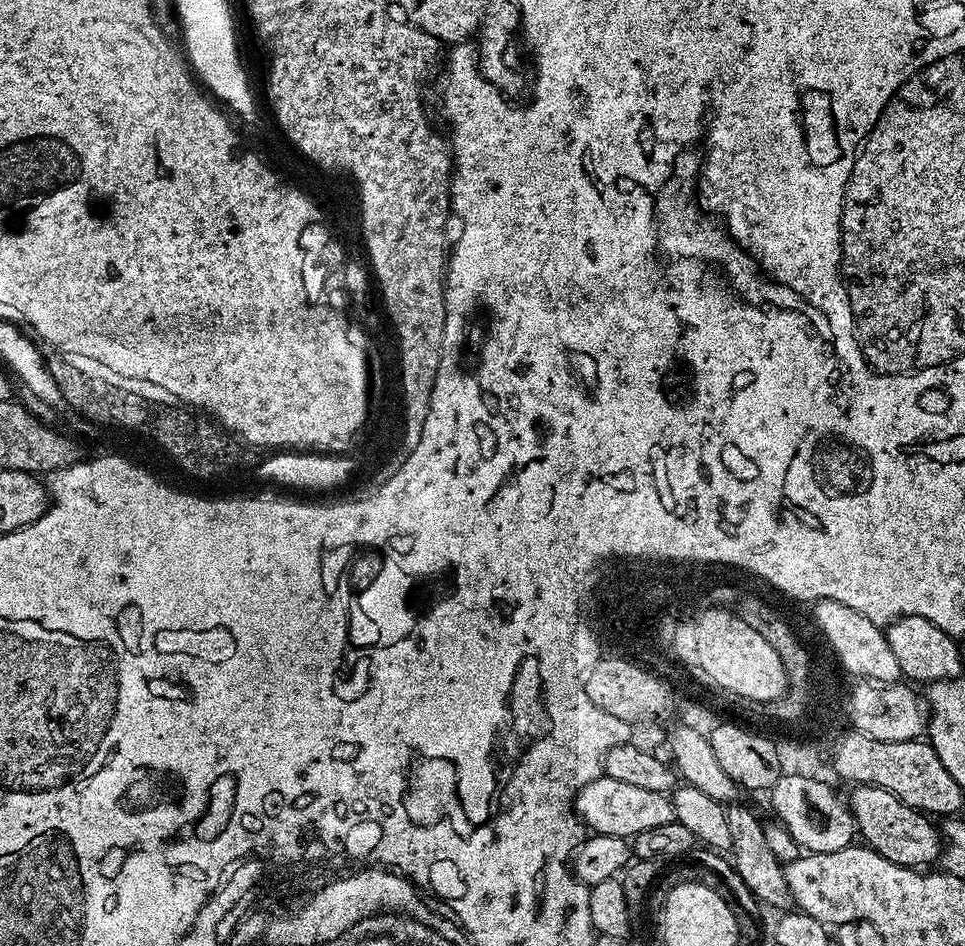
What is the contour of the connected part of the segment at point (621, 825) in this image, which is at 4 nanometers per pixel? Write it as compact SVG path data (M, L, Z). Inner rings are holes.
M603 774L597 776L596 779L590 781L586 787L580 790L576 796L574 811L587 827L588 824L592 827L593 833L601 836L622 836L625 838L634 837L642 830L654 830L654 826L666 826L676 819L671 799L665 793L642 790L639 786L630 786L630 782L618 782Z

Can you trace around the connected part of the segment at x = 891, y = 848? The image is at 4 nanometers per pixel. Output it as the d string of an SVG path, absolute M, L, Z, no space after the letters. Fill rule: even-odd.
M862 784L853 789L852 800L850 799L852 816L856 820L859 839L867 847L873 848L878 854L882 854L882 858L900 864L903 868L919 869L921 866L935 865L939 861L942 832L937 825L935 828L931 824L933 821L925 813L919 808L906 806L906 802L890 794L890 790L882 790L869 784Z

